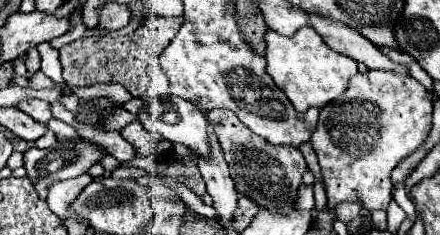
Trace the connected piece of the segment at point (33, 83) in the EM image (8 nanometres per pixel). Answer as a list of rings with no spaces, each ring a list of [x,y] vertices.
[[[41,70],[37,71],[36,73],[33,74],[33,76],[30,79],[29,88],[39,90],[39,89],[44,89],[44,88],[56,88],[60,90],[64,90],[66,85],[60,85],[52,81],[50,78],[45,76]]]

